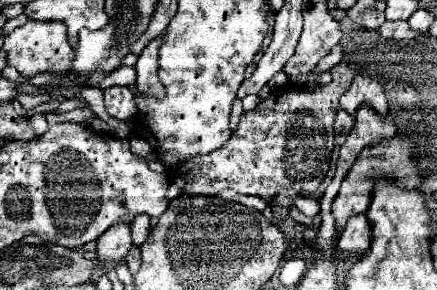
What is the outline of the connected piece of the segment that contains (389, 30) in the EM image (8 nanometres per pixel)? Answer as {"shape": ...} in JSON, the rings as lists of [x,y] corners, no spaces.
{"shape":[[[385,21],[377,31],[385,39],[415,39],[415,37],[419,37],[419,33],[413,31],[407,21]]]}

